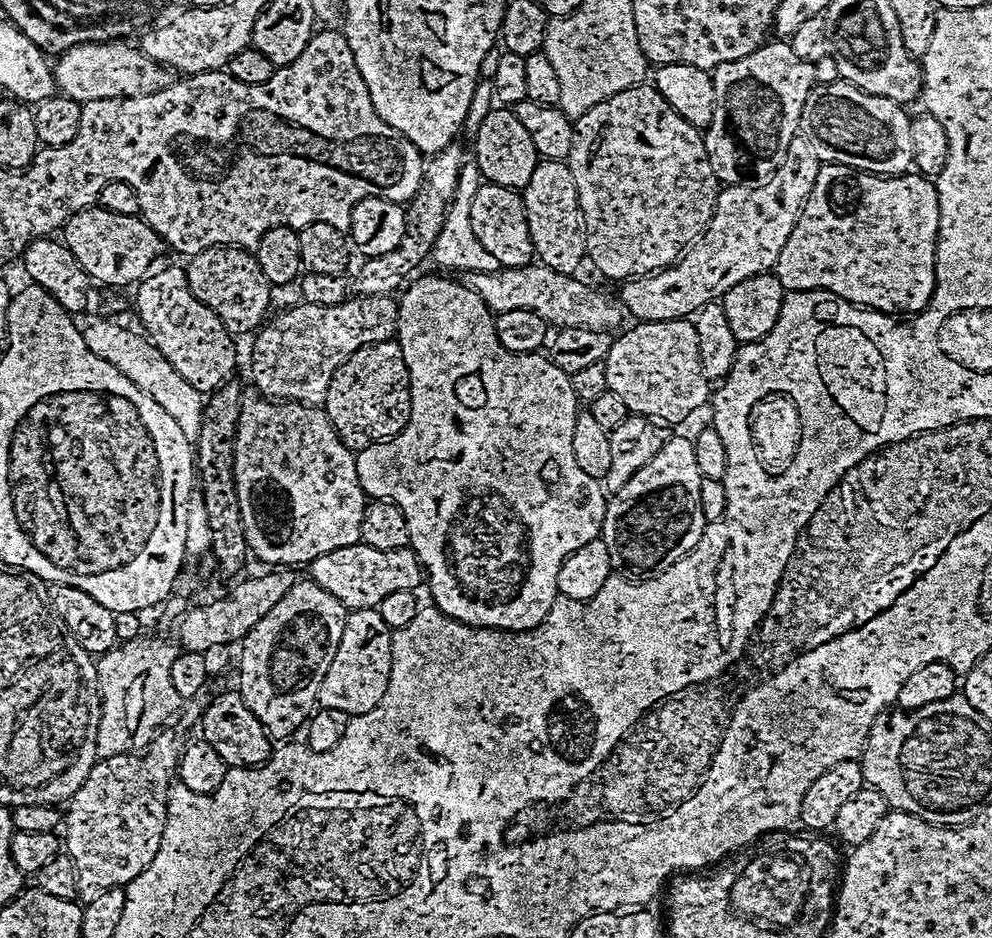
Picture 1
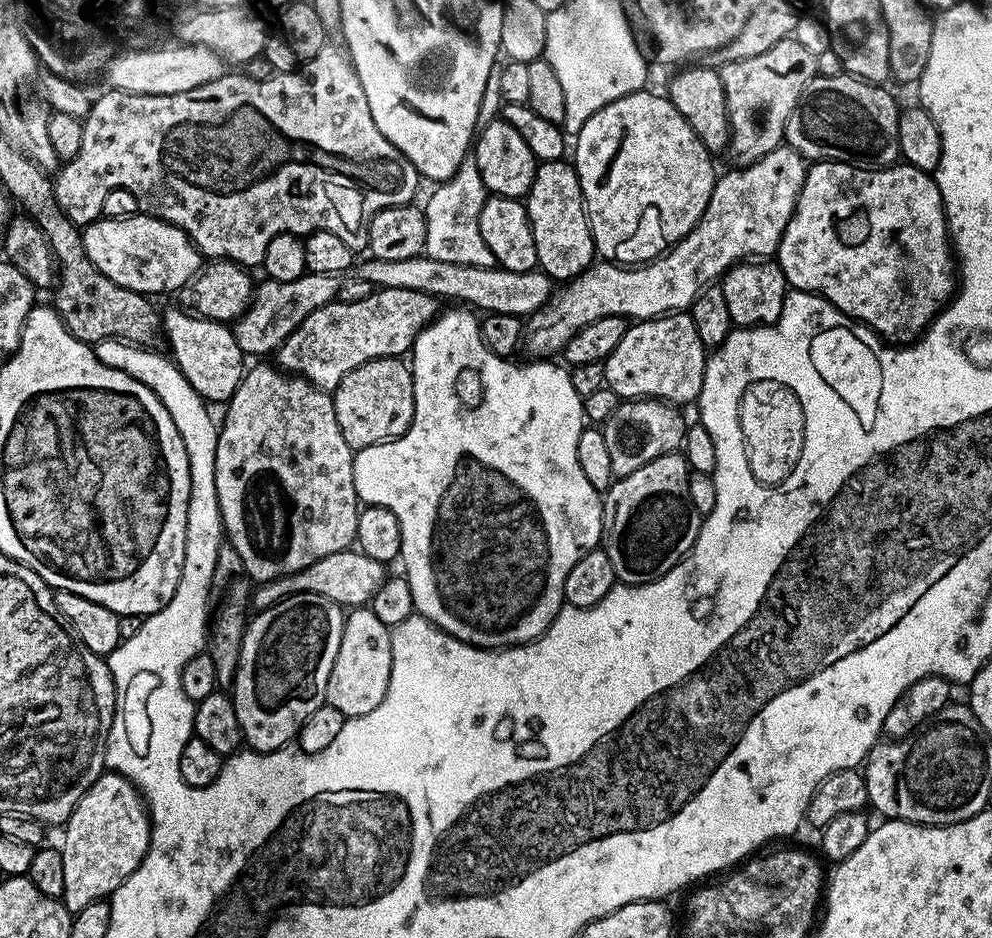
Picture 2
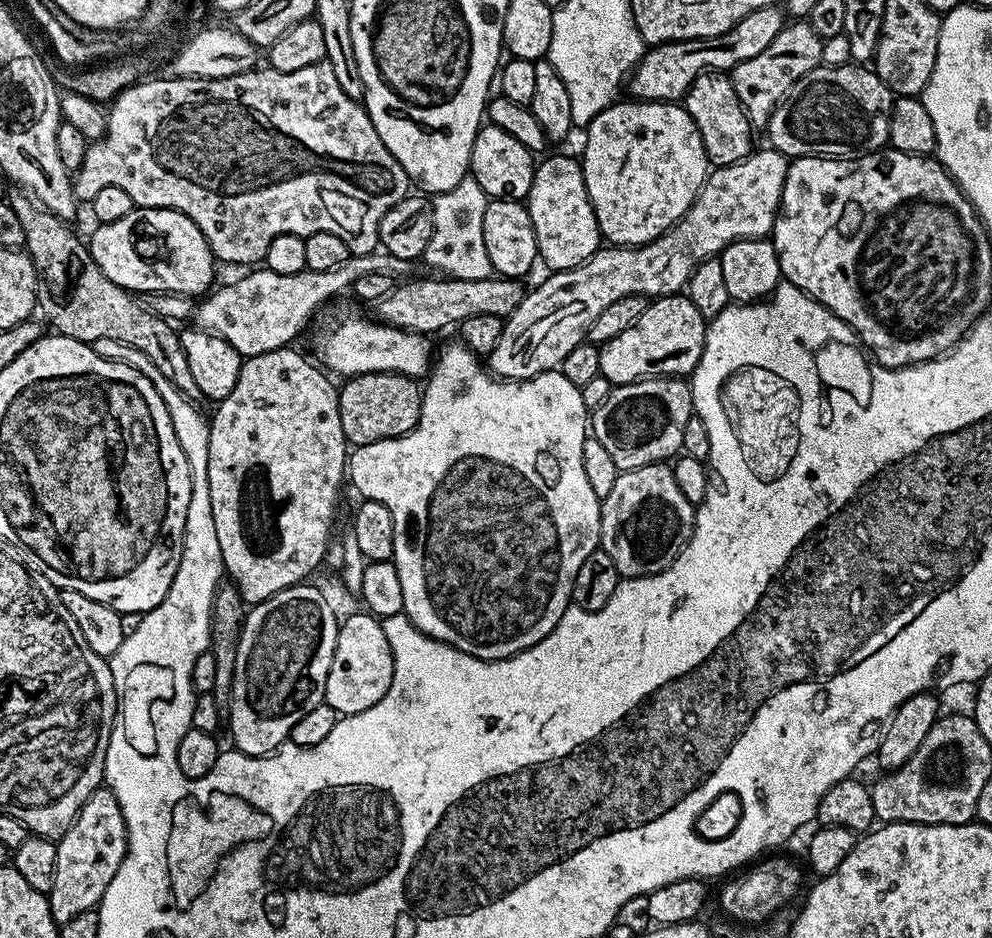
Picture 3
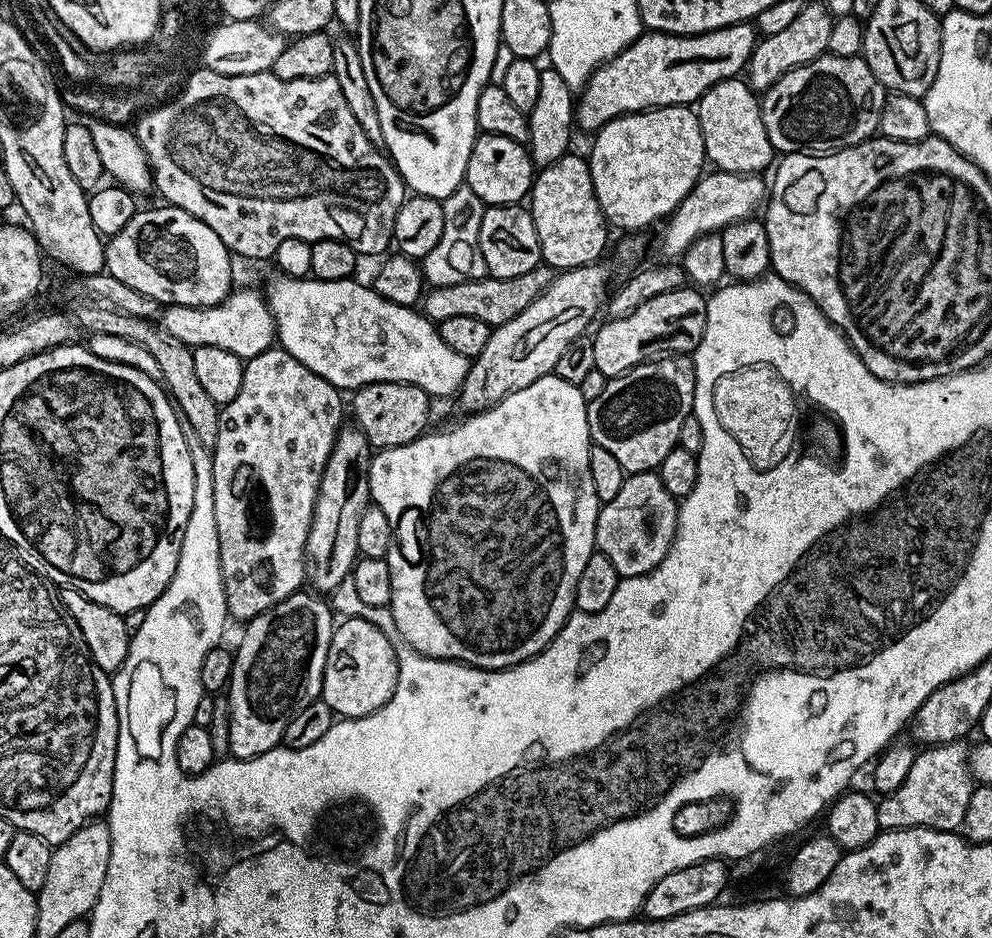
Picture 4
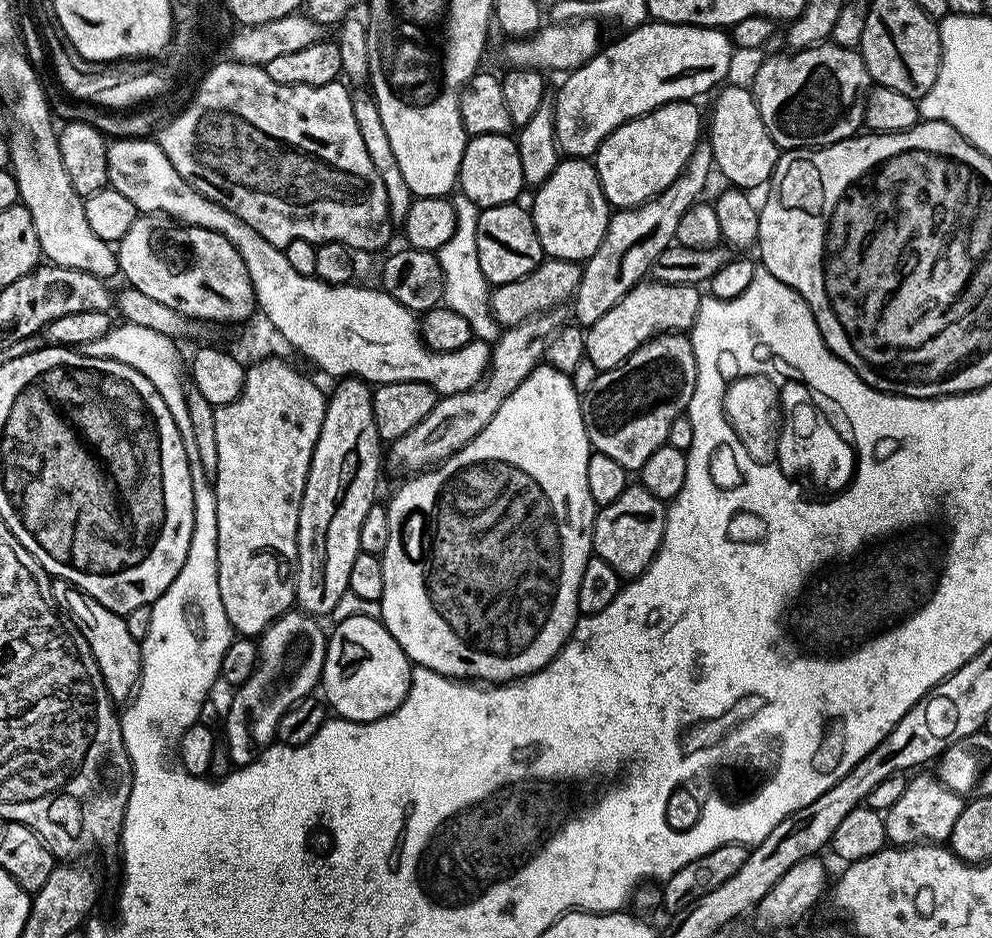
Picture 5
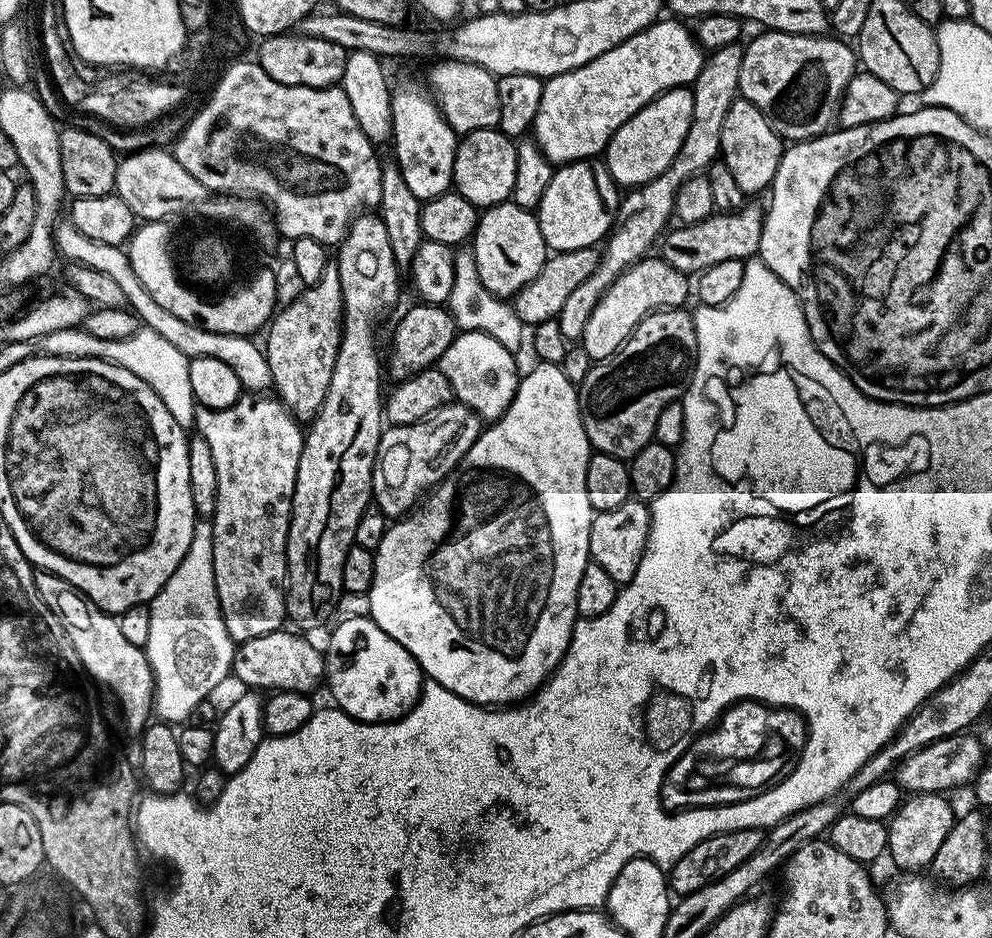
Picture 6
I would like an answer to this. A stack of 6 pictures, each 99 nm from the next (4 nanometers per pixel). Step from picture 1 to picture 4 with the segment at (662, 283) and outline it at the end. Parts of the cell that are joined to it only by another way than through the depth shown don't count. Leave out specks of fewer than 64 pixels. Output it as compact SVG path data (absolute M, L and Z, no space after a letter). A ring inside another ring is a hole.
M712 170L707 174L701 175L700 179L697 180L696 184L690 190L690 194L686 194L686 198L682 198L682 202L674 209L672 215L667 217L666 223L663 225L665 228L664 233L660 236L660 252L664 256L661 257L683 257L684 251L687 250L698 238L711 236L719 233L728 224L733 224L739 220L749 219L749 217L755 213L752 211L754 211L756 207L759 209L761 205L765 203L766 180L763 180L764 178L765 177L760 174L721 172L719 170ZM597 262L561 271L553 279L550 287L541 296L534 298L534 302L530 302L530 306L526 306L522 314L518 314L518 318L510 318L510 322L493 327L490 342L486 342L482 354L471 357L468 373L458 393L465 413L475 414L484 411L485 408L492 408L502 398L538 382L538 378L555 373L558 358L566 351L566 346L570 346L574 338L585 335L589 331L588 323L595 318L599 308L601 311L604 287L608 284L608 272L602 265L603 263Z

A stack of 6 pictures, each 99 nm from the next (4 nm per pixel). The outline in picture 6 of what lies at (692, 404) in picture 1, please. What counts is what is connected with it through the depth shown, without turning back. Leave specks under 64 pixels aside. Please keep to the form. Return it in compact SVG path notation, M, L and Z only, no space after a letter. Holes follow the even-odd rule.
M645 258L643 260L639 260L637 264L631 264L627 270L621 274L621 276L615 280L615 282L606 289L606 291L602 294L602 298L598 302L598 306L594 306L594 314L590 314L590 322L586 322L586 330L584 331L584 339L582 341L582 346L586 350L586 354L590 354L590 358L593 360L593 362L598 360L605 360L606 358L610 358L613 354L617 352L617 350L620 349L626 341L630 338L630 334L633 332L635 328L637 328L638 325L646 317L652 313L652 312L659 312L662 308L678 308L684 305L687 305L688 300L688 292L690 296L690 286L688 290L688 280L689 277L685 275L685 273L679 272L678 270L674 270L674 266L670 266L666 261L663 260L663 258L655 258L656 260L652 260L653 258Z

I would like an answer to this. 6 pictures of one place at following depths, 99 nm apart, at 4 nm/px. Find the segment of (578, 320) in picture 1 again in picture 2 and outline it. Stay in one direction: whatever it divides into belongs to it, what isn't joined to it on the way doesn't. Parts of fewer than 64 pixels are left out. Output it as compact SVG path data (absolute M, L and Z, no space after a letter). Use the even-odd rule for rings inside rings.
M423 254L401 260L368 258L368 261L358 268L358 275L366 278L366 282L376 288L422 290L446 302L452 300L448 302L471 306L484 314L497 312L521 318L527 318L533 312L540 311L554 291L552 277L539 270L511 272L499 266L494 268L458 266L458 262L438 262L438 258L430 258Z

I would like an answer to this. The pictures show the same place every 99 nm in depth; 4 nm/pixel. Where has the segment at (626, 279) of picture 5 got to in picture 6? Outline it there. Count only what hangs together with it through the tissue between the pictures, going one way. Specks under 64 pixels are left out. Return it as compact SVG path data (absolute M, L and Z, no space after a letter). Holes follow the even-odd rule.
M737 42L730 46L722 46L705 59L695 84L691 85L694 114L690 118L690 130L686 130L686 138L682 138L682 150L678 150L674 162L670 162L668 169L658 174L658 178L631 189L627 193L628 196L625 195L621 199L620 206L616 210L618 223L603 245L594 274L590 274L590 278L586 278L582 286L577 286L571 292L568 301L563 304L559 316L556 317L560 333L569 342L583 341L586 322L590 322L590 314L594 314L594 306L598 306L602 294L631 264L637 264L639 260L645 259L651 253L648 251L651 250L652 243L654 248L657 241L665 235L669 227L668 219L670 221L673 219L676 210L676 195L680 187L686 181L707 173L711 164L720 156L726 110L730 110L740 91L744 50L745 45Z

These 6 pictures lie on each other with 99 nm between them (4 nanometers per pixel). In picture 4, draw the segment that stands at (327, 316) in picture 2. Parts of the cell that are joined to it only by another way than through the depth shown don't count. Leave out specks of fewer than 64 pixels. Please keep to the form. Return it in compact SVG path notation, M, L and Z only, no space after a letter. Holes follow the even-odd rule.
M541 262L534 270L518 274L518 278L498 278L487 275L483 280L463 280L454 286L429 287L422 297L422 312L433 322L446 318L482 318L482 322L505 324L510 318L518 318L534 298L538 298L550 287L554 279L553 269Z

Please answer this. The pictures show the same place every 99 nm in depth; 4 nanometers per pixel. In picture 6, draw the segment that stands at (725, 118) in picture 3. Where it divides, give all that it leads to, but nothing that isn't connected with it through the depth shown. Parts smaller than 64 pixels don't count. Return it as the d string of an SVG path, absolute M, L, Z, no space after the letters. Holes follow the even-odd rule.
M737 98L730 110L726 110L720 156L724 164L730 166L730 174L734 174L738 186L742 186L746 194L760 192L763 188L765 191L771 185L780 165L780 157L784 155L784 149L782 137L773 130L772 121L758 106L754 106L749 100Z

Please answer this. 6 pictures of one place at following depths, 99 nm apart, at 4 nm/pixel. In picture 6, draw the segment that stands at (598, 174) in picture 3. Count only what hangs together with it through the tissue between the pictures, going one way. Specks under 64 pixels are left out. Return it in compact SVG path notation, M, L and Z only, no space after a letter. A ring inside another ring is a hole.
M691 87L671 88L657 100L651 100L645 108L638 110L612 135L606 149L608 172L617 185L631 190L648 184L662 174L674 162L678 150L682 150L682 138L690 130L690 118L694 114L694 98Z

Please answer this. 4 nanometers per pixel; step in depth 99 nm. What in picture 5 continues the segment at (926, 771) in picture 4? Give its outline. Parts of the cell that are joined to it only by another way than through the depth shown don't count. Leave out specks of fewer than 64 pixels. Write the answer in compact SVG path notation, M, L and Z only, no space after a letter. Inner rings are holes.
M935 775L915 776L909 779L906 790L902 790L902 798L898 798L898 802L894 802L894 806L890 806L884 813L889 845L907 846L947 841L954 830L954 822L958 822L958 814L962 814L964 809L965 797L952 792Z

